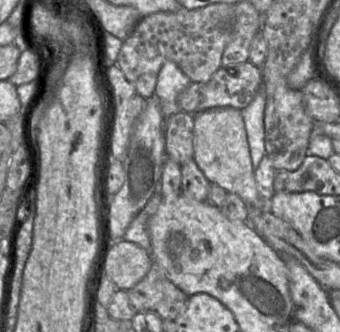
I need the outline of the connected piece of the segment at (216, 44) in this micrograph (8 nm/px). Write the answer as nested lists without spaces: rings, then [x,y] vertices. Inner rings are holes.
[[[216,3],[193,10],[181,8],[178,12],[153,13],[141,18],[130,35],[123,41],[115,64],[145,99],[153,97],[158,74],[168,61],[175,62],[192,82],[206,83],[221,67],[222,55],[232,38],[233,28],[234,4]]]

